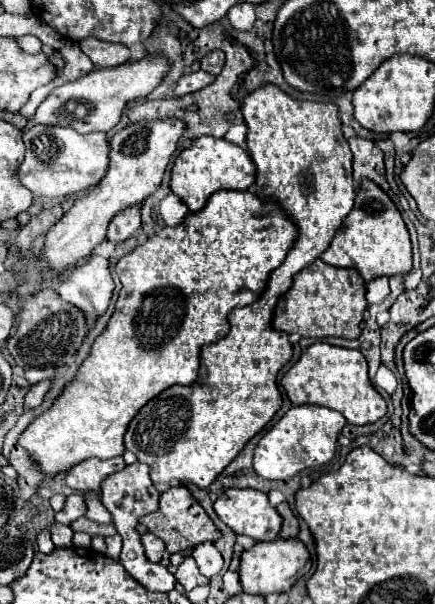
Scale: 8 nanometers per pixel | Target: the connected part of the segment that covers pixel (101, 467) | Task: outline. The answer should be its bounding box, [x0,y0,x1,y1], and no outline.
[66,456,126,492]

